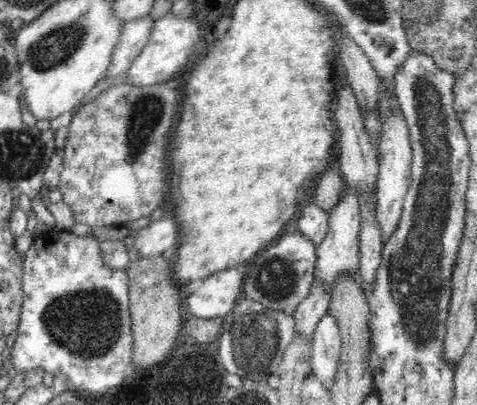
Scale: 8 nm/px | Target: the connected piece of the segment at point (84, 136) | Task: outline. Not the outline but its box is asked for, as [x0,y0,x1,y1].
[58,83,179,233]

